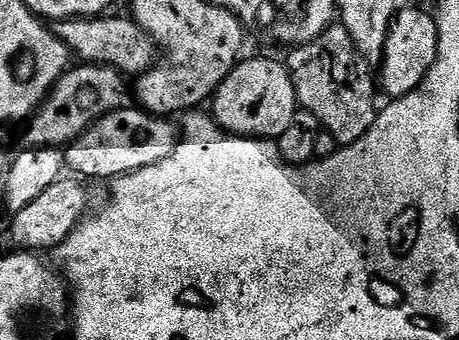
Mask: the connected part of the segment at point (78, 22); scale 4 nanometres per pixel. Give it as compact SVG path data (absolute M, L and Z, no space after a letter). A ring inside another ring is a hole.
M131 17L108 18L62 18L55 23L54 33L60 43L81 63L97 66L112 66L125 76L139 76L155 66L158 61L158 47L154 39Z

